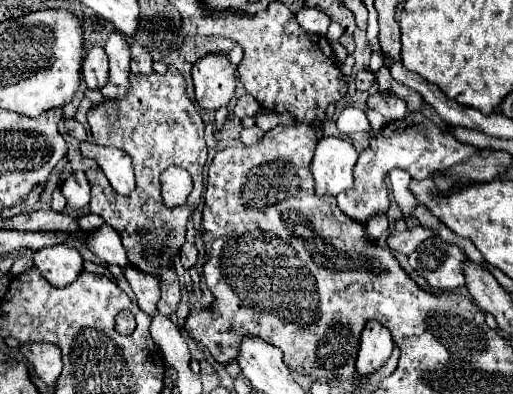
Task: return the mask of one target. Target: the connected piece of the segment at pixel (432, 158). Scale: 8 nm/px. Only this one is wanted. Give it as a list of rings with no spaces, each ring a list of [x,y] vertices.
[[[410,113],[400,121],[392,121],[382,131],[370,139],[370,147],[364,149],[354,167],[354,185],[348,191],[342,191],[338,199],[338,207],[348,217],[364,223],[374,213],[387,213],[390,200],[386,185],[386,173],[394,167],[406,169],[412,179],[426,179],[434,171],[445,170],[454,164],[463,163],[478,153],[479,148],[460,143],[449,132],[443,132],[422,113]]]

